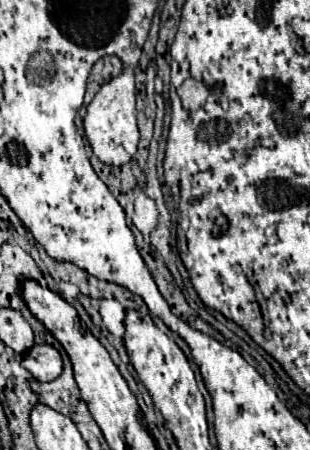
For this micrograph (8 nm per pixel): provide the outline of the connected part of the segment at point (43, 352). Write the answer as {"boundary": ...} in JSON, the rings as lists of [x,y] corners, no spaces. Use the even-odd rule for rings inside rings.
{"boundary":[[[34,344],[30,352],[22,354],[20,364],[38,380],[50,382],[62,374],[60,352],[50,344]]]}

